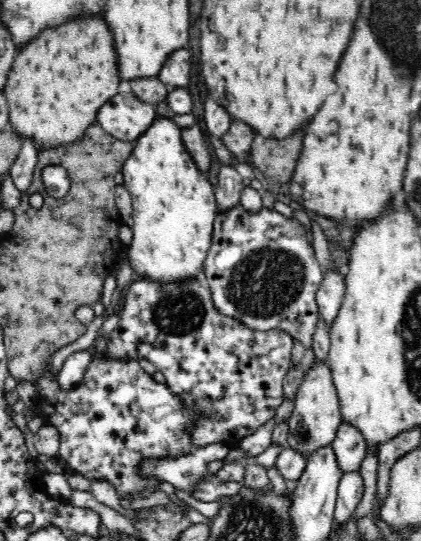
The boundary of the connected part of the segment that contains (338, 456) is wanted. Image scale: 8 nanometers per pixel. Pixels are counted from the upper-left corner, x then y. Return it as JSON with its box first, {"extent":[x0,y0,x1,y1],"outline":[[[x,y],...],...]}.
{"extent":[332,422,367,474],"outline":[[[342,422],[332,442],[332,450],[337,467],[343,474],[359,472],[367,453],[366,440],[356,428],[348,426],[348,422]]]}

